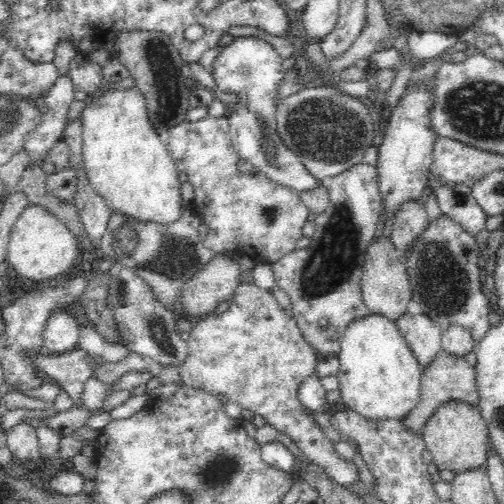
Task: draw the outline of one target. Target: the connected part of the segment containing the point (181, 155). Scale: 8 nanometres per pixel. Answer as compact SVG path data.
M209 116L208 118L204 118L204 120L198 120L198 122L188 122L185 120L170 130L169 141L166 144L166 148L169 155L174 159L176 169L179 173L186 173L186 175L188 175L188 181L194 186L195 196L193 201L196 202L196 208L204 214L203 222L205 222L209 228L208 234L203 240L204 245L216 252L228 250L236 252L238 255L248 256L248 258L252 258L256 264L274 264L280 259L283 259L287 254L290 254L293 250L296 250L296 244L298 244L298 240L303 236L302 228L304 228L304 224L306 224L306 221L308 220L309 208L305 204L302 204L300 191L276 184L272 179L268 178L268 176L262 175L260 172L240 172L236 165L238 160L237 152L232 146L229 130L229 117L212 118Z

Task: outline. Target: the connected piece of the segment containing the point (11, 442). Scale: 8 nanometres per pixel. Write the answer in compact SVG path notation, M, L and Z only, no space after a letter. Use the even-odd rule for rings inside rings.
M25 422L14 426L6 435L6 445L13 457L20 462L40 460L41 451L34 428Z

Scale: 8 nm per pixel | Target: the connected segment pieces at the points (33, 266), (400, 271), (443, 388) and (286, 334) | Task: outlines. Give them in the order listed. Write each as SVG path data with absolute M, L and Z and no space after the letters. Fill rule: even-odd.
M28 204L13 222L7 257L14 266L16 280L30 278L46 281L65 276L68 270L80 261L82 251L78 247L78 238L55 213L50 212L44 205Z
M380 238L368 246L362 278L360 279L360 302L374 316L384 316L396 323L408 312L413 299L412 283L406 266L393 249L390 238Z
M443 350L436 356L436 361L424 371L420 384L420 401L416 409L406 418L401 420L401 428L410 437L420 437L424 428L427 428L428 420L436 414L441 407L450 402L460 402L474 409L479 408L480 394L477 386L475 366L471 366L461 356L450 356Z
M238 283L231 294L230 305L224 312L212 312L193 320L192 330L187 338L187 353L178 365L182 383L191 384L196 389L223 396L229 402L241 405L246 416L261 415L268 425L282 431L292 438L302 453L318 463L332 477L332 480L343 485L361 485L362 470L354 457L344 458L336 453L333 443L321 432L314 419L307 416L296 399L298 382L316 370L322 359L309 347L300 334L295 320L285 313L272 294L260 290L254 283Z

